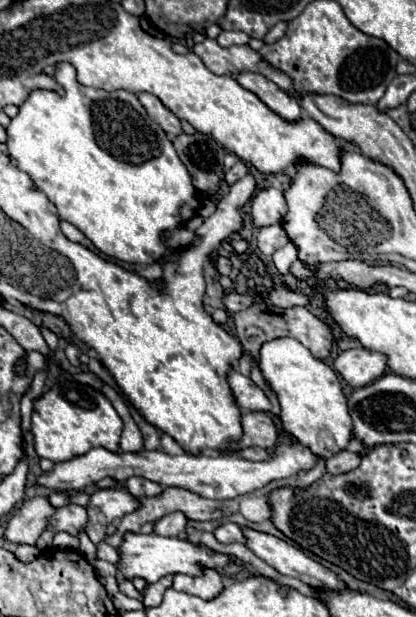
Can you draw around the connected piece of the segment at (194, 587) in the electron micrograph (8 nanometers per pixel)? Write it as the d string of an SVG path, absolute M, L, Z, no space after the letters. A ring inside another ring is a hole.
M205 570L203 576L195 578L195 576L185 576L185 574L177 574L173 578L173 588L177 592L185 592L185 594L193 594L199 596L203 600L213 600L215 596L219 596L225 588L223 578L219 572L215 570Z

